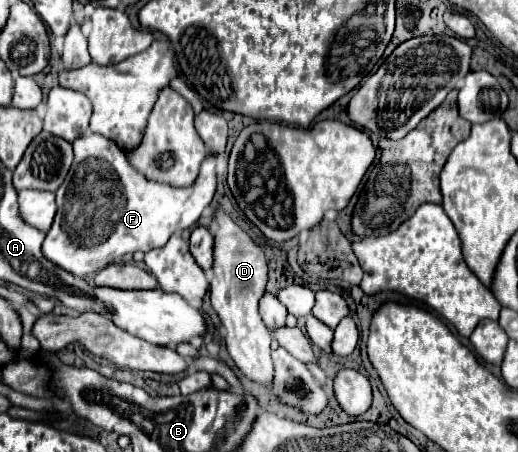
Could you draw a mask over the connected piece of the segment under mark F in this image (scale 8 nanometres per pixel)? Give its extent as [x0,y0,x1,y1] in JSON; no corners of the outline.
[43,134,217,278]

